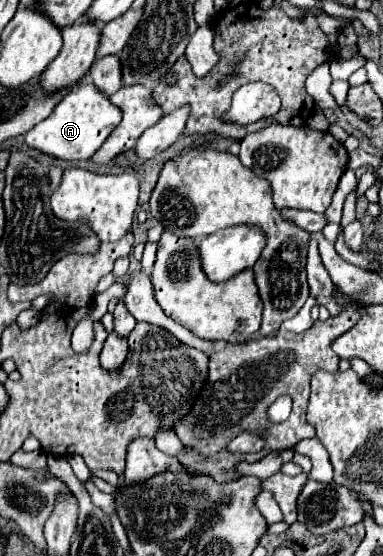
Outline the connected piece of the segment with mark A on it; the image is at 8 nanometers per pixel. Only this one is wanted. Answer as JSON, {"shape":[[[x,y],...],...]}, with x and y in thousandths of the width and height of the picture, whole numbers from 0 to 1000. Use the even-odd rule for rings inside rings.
{"shape":[[[230,146],[204,160],[188,160],[115,218],[78,232],[68,239],[68,257],[151,286],[230,286],[261,268],[313,214],[319,200],[282,178],[282,171],[272,171],[240,146]]]}

